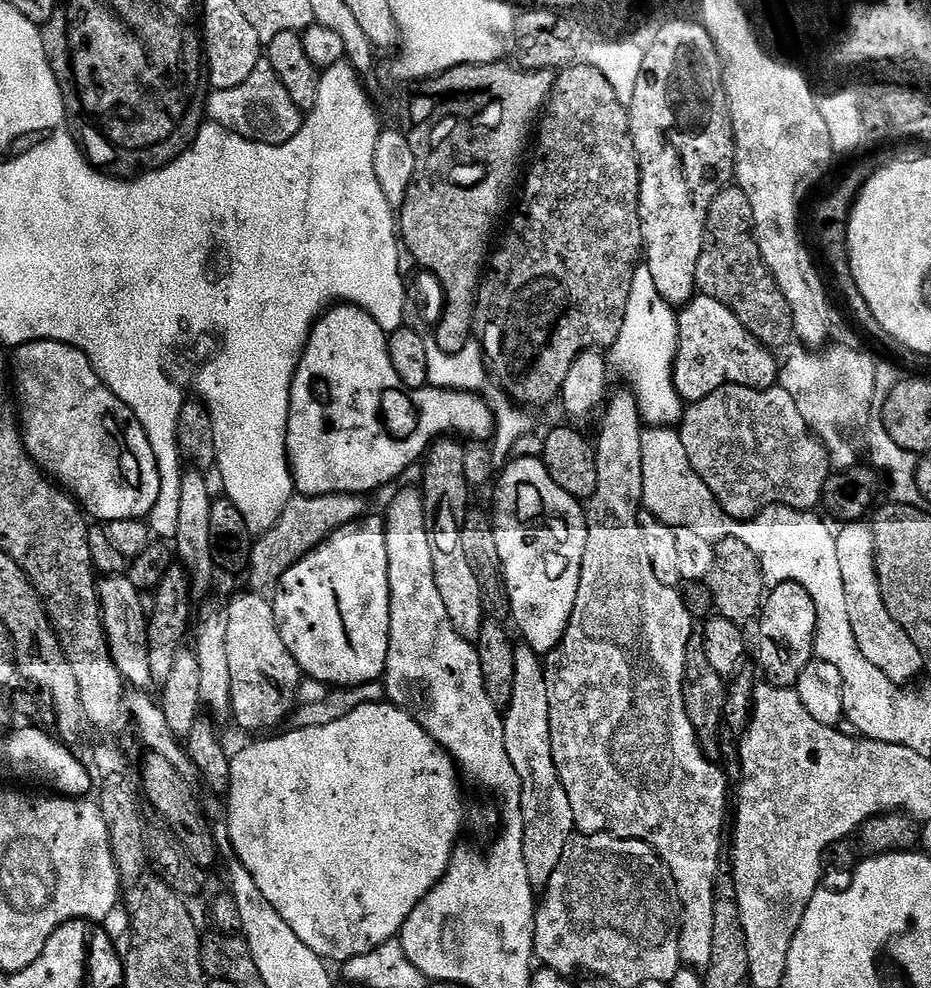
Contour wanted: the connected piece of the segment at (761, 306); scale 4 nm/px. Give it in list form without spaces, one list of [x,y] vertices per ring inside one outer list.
[[[739,186],[724,188],[707,212],[708,241],[698,258],[695,271],[697,291],[722,302],[736,313],[742,326],[765,347],[777,350],[793,339],[791,312],[786,298],[764,264],[754,239],[750,198]]]

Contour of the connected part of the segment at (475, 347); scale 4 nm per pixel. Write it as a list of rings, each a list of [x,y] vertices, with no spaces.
[[[471,342],[456,356],[451,358],[432,358],[428,361],[428,384],[438,388],[450,388],[457,392],[474,392],[484,397],[490,407],[492,414],[496,417],[496,426],[498,429],[498,440],[500,436],[500,452],[504,456],[511,457],[512,451],[516,448],[516,443],[527,434],[532,428],[532,420],[527,416],[529,413],[523,407],[517,405],[511,396],[507,396],[501,389],[499,384],[488,375],[488,366],[484,358],[484,349],[479,343]]]

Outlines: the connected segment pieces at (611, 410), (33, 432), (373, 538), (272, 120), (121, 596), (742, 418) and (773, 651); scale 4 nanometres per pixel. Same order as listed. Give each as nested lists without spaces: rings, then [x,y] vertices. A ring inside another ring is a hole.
[[[624,390],[624,392],[614,392],[615,391],[611,393],[610,399],[607,401],[606,407],[603,409],[603,412],[605,412],[604,421],[600,424],[600,437],[595,437],[594,440],[596,461],[598,462],[598,490],[592,495],[592,499],[587,501],[586,504],[586,515],[588,518],[586,554],[582,554],[582,566],[580,567],[580,577],[578,578],[578,594],[574,598],[574,610],[568,619],[568,625],[564,631],[562,642],[557,648],[555,648],[555,650],[553,650],[553,652],[547,653],[542,660],[544,677],[546,678],[546,699],[550,702],[550,746],[554,750],[554,766],[558,770],[558,778],[566,790],[566,798],[570,798],[570,810],[574,810],[574,822],[576,823],[577,833],[591,834],[593,832],[607,832],[618,838],[622,838],[623,840],[641,840],[642,842],[649,844],[650,847],[660,855],[660,859],[663,860],[664,865],[668,867],[670,874],[674,878],[674,882],[676,883],[676,893],[680,899],[680,959],[689,968],[706,970],[710,966],[710,958],[712,957],[712,951],[714,950],[714,902],[716,901],[716,881],[722,872],[722,869],[720,869],[720,839],[724,836],[724,811],[726,811],[727,808],[729,811],[730,808],[730,788],[728,792],[728,780],[724,777],[723,770],[720,769],[714,761],[707,760],[707,758],[704,757],[704,755],[706,755],[705,749],[702,747],[700,740],[696,736],[694,726],[686,714],[686,702],[684,701],[684,663],[686,662],[686,654],[688,653],[688,643],[690,642],[690,638],[694,635],[692,616],[688,613],[688,608],[684,605],[683,598],[679,596],[679,591],[677,591],[676,588],[671,588],[662,582],[658,582],[658,577],[654,574],[650,544],[649,541],[642,538],[640,518],[638,515],[638,509],[641,507],[644,499],[644,495],[642,494],[642,442],[640,441],[642,421],[640,419],[640,407],[636,404],[636,398],[632,395],[631,391]]]
[[[32,340],[28,344],[21,344],[15,349],[16,357],[10,360],[10,376],[14,381],[14,396],[18,401],[18,423],[24,437],[24,448],[36,464],[43,470],[61,489],[67,490],[78,501],[81,509],[89,517],[97,516],[97,521],[109,520],[144,520],[149,512],[154,510],[154,504],[158,500],[159,470],[155,462],[156,449],[150,446],[148,432],[142,430],[140,418],[132,413],[112,391],[102,382],[102,378],[90,366],[84,352],[77,348],[71,348],[69,344],[63,344],[57,340]]]
[[[371,514],[365,515],[355,523],[338,529],[312,552],[305,554],[300,561],[290,566],[281,578],[274,592],[274,607],[276,609],[276,624],[280,627],[282,642],[286,642],[286,650],[296,659],[301,673],[305,677],[316,679],[327,686],[335,686],[340,690],[353,688],[371,680],[380,680],[384,675],[384,668],[388,666],[388,647],[390,646],[390,578],[388,577],[384,520],[381,517],[371,516]]]
[[[262,58],[258,66],[254,66],[254,74],[242,82],[242,86],[234,86],[230,90],[217,88],[206,96],[206,116],[211,123],[231,129],[243,140],[253,140],[259,144],[291,144],[294,134],[306,119],[305,113],[297,106],[290,94],[286,94],[286,86],[274,74],[270,62]]]
[[[124,574],[101,579],[98,591],[104,633],[108,636],[108,649],[112,651],[112,661],[116,663],[121,676],[133,689],[150,689],[154,681],[150,674],[148,622],[143,608],[139,606],[140,591],[128,581],[127,575]]]
[[[741,384],[722,386],[718,390],[711,392],[706,398],[699,400],[696,404],[688,404],[685,407],[678,425],[678,431],[682,438],[682,446],[686,450],[686,458],[690,458],[690,466],[694,466],[698,478],[702,478],[702,482],[706,482],[706,486],[712,491],[716,501],[720,503],[720,509],[736,520],[751,520],[753,516],[759,516],[765,508],[775,508],[777,506],[797,510],[812,510],[824,499],[824,483],[826,483],[830,475],[828,449],[825,448],[824,441],[803,420],[802,414],[798,412],[797,403],[794,402],[793,398],[790,398],[790,394],[782,387],[747,388]]]
[[[795,582],[775,585],[765,595],[758,617],[760,624],[760,664],[771,683],[779,688],[793,687],[814,659],[816,650],[816,607],[814,598]]]

